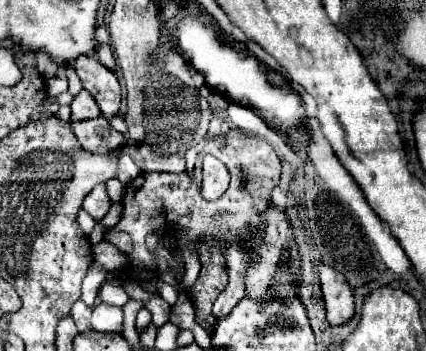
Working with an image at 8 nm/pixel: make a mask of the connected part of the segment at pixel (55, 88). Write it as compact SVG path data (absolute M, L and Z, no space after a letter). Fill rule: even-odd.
M58 73L56 77L46 79L46 91L48 91L48 95L52 95L52 97L58 97L60 93L68 91L68 81L66 81L66 75L64 75L64 73Z

